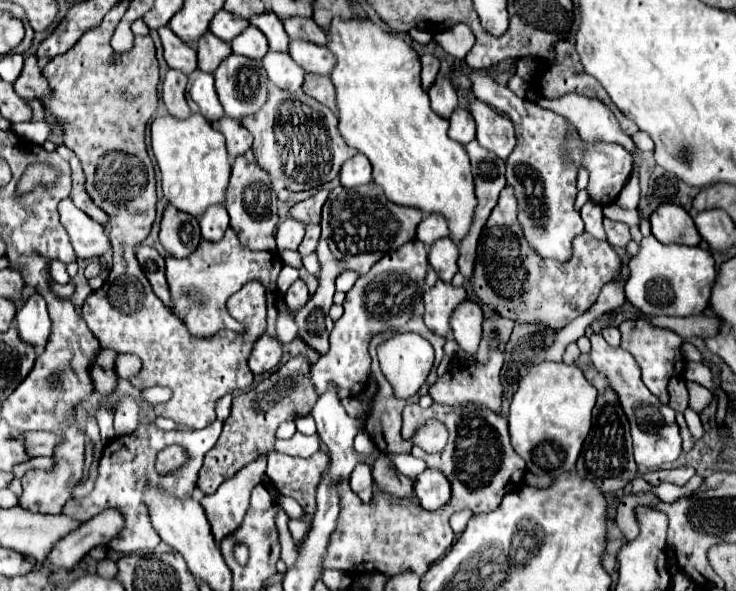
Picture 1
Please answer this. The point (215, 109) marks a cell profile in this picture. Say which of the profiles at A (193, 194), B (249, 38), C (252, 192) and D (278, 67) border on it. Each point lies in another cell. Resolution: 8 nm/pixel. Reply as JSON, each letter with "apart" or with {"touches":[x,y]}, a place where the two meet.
{"A":{"touches":[203,116]},"B":"apart","C":"apart","D":"apart"}

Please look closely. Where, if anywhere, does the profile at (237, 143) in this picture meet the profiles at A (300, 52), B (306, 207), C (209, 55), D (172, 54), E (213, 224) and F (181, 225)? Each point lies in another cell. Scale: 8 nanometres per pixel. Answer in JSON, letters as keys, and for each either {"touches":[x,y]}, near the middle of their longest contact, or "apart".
{"A":"apart","B":"apart","C":"apart","D":"apart","E":"apart","F":"apart"}

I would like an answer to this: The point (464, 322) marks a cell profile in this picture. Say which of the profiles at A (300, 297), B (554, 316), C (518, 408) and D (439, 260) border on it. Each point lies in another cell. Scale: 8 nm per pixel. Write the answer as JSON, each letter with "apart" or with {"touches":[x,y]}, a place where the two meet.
{"A":"apart","B":{"touches":[481,304]},"C":"apart","D":"apart"}

